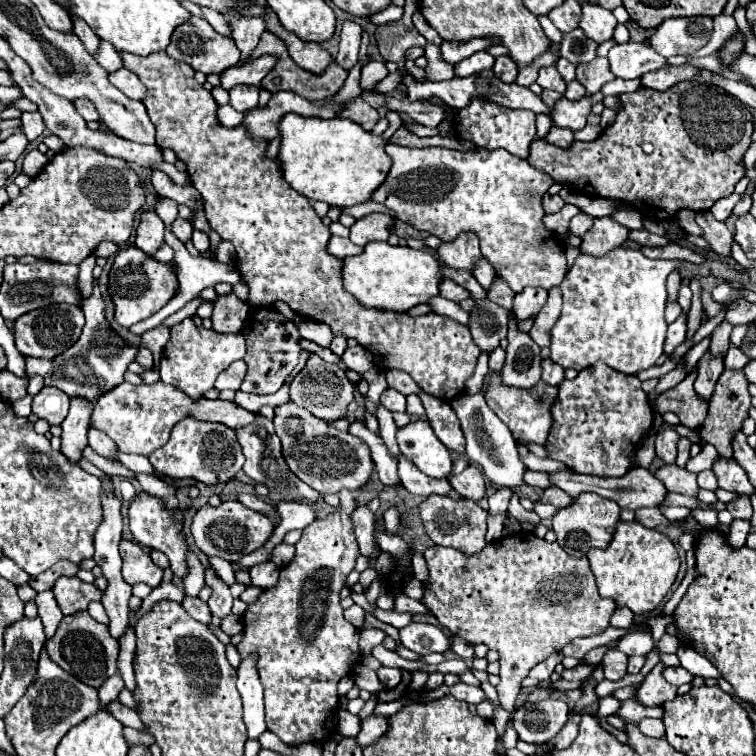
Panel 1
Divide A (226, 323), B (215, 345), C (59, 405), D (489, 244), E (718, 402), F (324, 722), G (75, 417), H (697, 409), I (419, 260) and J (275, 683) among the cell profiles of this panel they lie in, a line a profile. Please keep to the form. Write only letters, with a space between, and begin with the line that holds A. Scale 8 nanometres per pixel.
A
B
C
D
E
F J
G
H
I

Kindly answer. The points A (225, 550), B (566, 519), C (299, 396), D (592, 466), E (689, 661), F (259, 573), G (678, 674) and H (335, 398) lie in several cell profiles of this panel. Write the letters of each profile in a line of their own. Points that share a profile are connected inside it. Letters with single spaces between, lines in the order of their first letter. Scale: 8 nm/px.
A
B
C H
D
E
F
G

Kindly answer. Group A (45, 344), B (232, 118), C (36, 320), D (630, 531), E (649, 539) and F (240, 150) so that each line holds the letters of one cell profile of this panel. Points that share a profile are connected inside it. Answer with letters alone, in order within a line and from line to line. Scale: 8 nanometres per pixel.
A C
B
D E
F

